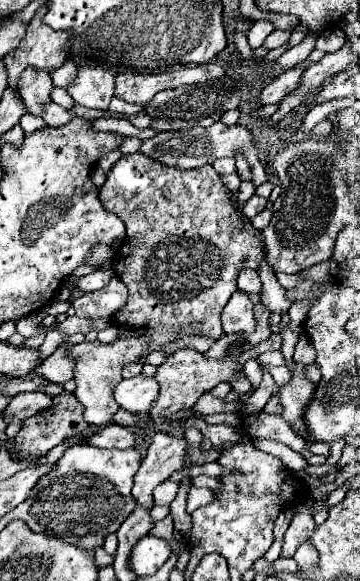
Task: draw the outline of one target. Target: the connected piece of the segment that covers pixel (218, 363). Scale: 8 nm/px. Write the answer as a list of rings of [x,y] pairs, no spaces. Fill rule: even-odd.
[[[272,333],[266,341],[256,345],[255,348],[251,348],[247,354],[241,354],[235,360],[231,360],[229,356],[225,356],[225,358],[205,358],[201,352],[197,352],[193,348],[183,348],[183,350],[177,350],[173,354],[167,354],[165,362],[161,366],[157,366],[155,380],[159,382],[159,396],[157,396],[157,400],[155,400],[153,408],[151,408],[151,416],[153,418],[157,418],[157,416],[171,416],[177,410],[191,408],[201,394],[209,392],[211,388],[215,388],[221,382],[229,382],[232,390],[238,394],[247,394],[251,388],[251,383],[247,377],[245,378],[244,374],[239,373],[237,364],[245,362],[247,358],[253,358],[253,356],[256,358],[267,351],[280,350],[282,344],[281,334]]]

